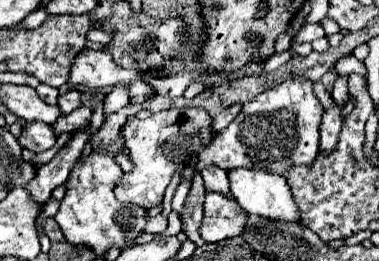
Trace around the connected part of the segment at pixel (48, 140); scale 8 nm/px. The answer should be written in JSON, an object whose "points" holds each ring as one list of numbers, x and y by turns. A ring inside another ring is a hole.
{"points":[[26,124,18,142,22,144,22,148,28,148,32,152,44,152,56,144,56,132,48,124]]}

